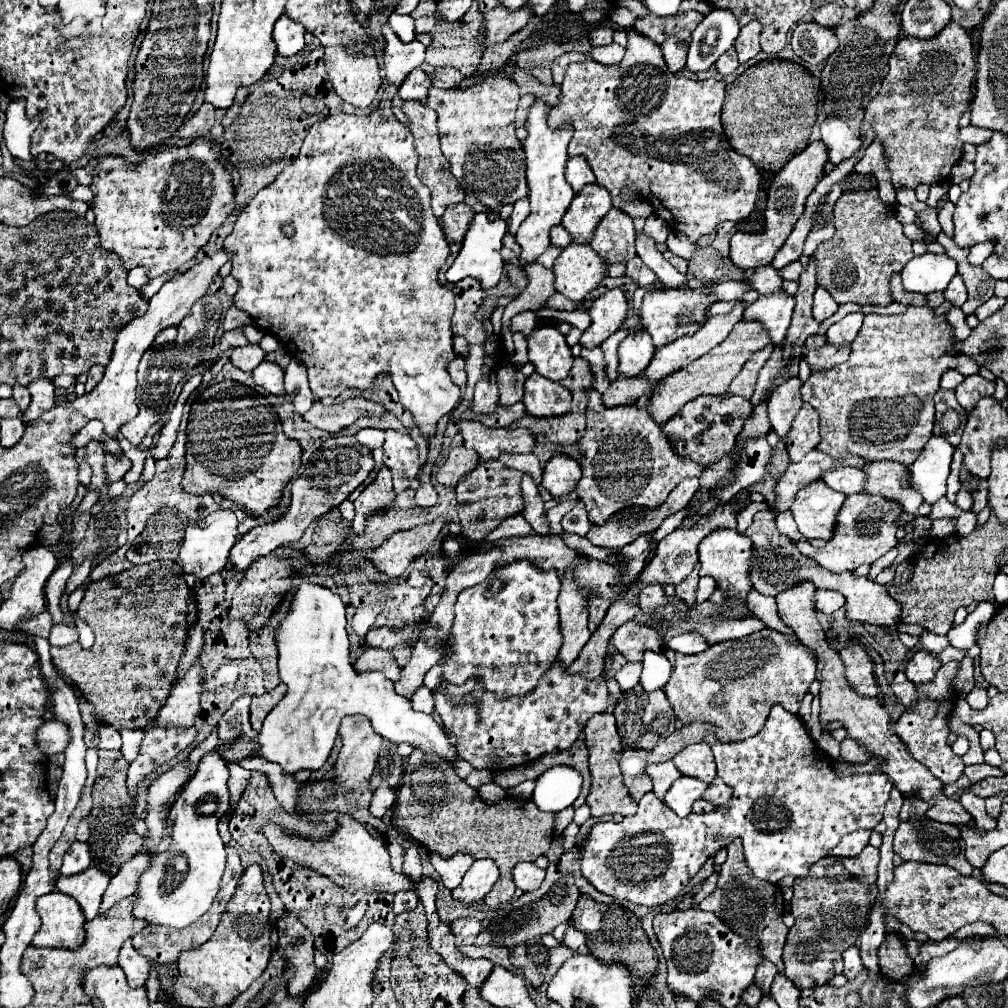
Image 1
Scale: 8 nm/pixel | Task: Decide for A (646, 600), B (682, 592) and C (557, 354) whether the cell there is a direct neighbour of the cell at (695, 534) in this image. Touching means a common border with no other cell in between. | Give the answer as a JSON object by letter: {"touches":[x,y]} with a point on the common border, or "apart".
{"A":{"touches":[649,582]},"B":{"touches":[688,575]},"C":"apart"}

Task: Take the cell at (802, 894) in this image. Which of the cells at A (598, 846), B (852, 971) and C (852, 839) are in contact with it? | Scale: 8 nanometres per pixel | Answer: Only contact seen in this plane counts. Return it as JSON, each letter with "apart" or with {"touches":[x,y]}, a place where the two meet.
{"A":{"touches":[812,867]},"B":{"touches":[842,956]},"C":{"touches":[849,856]}}

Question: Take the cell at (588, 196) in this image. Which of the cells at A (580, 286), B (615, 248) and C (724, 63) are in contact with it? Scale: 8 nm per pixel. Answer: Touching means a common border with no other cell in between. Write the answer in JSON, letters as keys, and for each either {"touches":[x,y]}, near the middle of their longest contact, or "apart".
{"A":{"touches":[581,243]},"B":{"touches":[598,223]},"C":"apart"}

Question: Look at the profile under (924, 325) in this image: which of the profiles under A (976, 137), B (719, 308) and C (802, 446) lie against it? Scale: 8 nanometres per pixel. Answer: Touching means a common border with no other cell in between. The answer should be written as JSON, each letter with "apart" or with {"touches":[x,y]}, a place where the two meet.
{"A":"apart","B":"apart","C":{"touches":[818,420]}}

